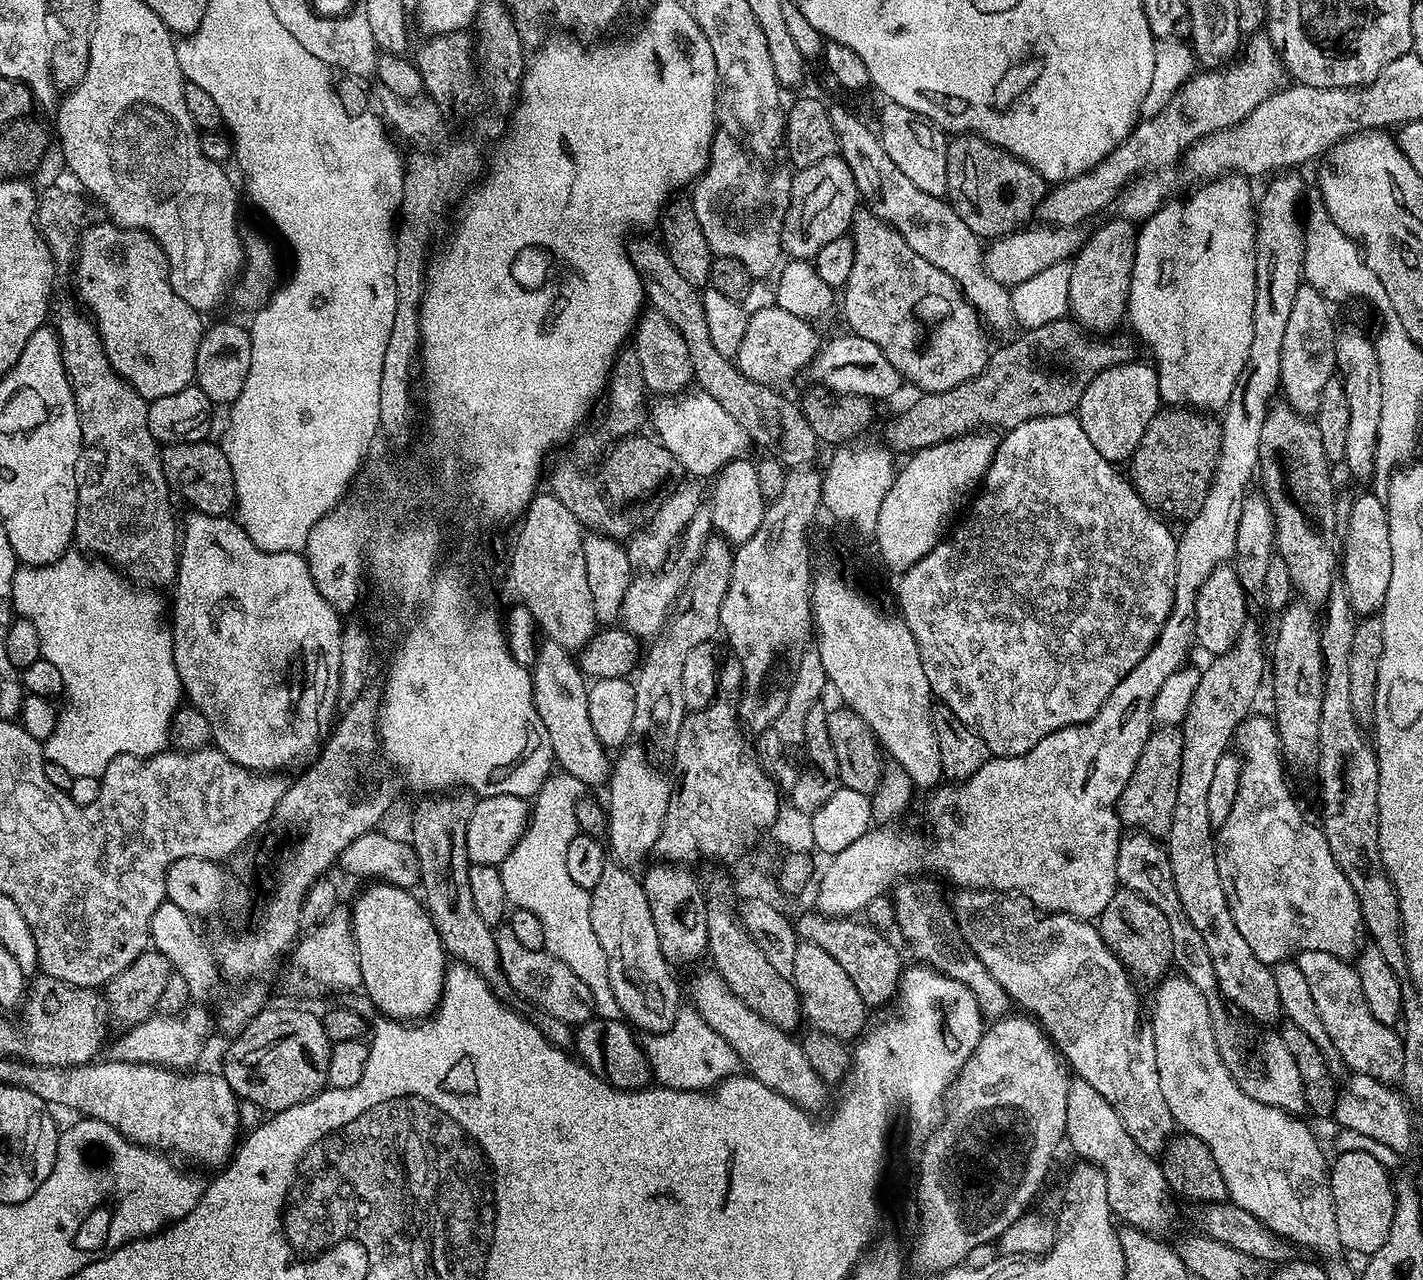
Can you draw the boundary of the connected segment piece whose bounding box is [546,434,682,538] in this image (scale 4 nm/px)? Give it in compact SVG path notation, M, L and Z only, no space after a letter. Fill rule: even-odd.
M644 435L625 436L615 441L611 445L612 453L609 451L599 461L595 471L567 462L547 473L550 492L573 512L585 529L613 538L627 537L633 531L632 520L628 517L632 507L650 499L671 476L681 475L682 469L674 454L662 447L659 440Z

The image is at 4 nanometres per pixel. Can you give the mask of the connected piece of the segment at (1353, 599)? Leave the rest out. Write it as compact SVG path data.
M1365 490L1348 512L1348 529L1342 532L1342 569L1344 591L1353 613L1358 616L1375 615L1384 606L1392 570L1388 506L1371 490Z

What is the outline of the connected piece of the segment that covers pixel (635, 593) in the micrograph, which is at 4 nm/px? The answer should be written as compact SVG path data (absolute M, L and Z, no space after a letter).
M697 510L694 518L690 518L690 522L684 527L684 535L680 538L674 563L644 578L648 580L633 579L632 585L626 590L626 598L622 602L622 610L620 611L623 627L627 628L633 636L654 638L662 631L664 621L668 619L668 613L672 611L677 598L680 596L680 591L684 588L684 581L688 579L688 573L698 562L708 537L713 535L713 532L711 515L707 511Z

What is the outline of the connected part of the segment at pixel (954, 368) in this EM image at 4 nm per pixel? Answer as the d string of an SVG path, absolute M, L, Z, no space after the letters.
M857 211L850 235L854 242L854 267L842 289L844 320L852 327L849 329L855 335L870 338L870 342L890 358L894 370L898 370L907 383L909 380L914 387L920 388L916 390L921 393L945 392L982 374L990 355L988 340L984 337L986 328L979 314L965 300L954 278L938 270L938 266L930 266L922 254L914 254L914 250L906 246L906 238L872 212Z

